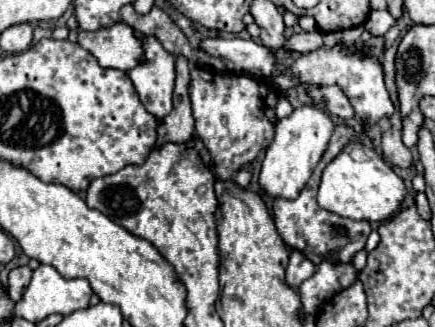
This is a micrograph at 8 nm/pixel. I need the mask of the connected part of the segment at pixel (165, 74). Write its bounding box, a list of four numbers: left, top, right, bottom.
[128,30,176,120]

